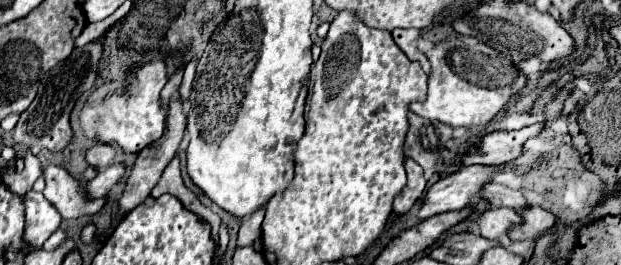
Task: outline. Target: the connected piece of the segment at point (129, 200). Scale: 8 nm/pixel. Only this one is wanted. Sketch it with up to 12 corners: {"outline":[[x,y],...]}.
{"outline":[[182,72],[162,90],[164,134],[146,146],[126,180],[120,214],[146,200],[186,130]]}

